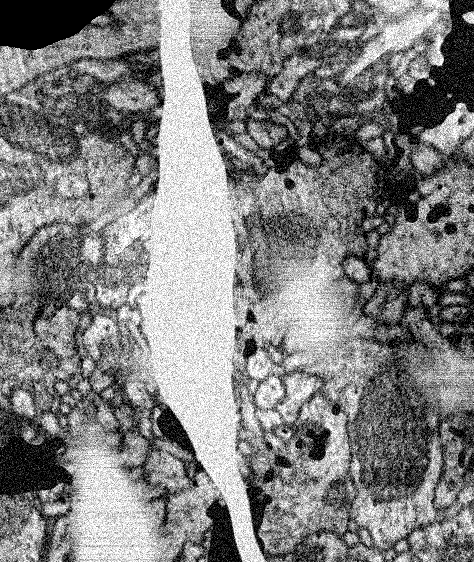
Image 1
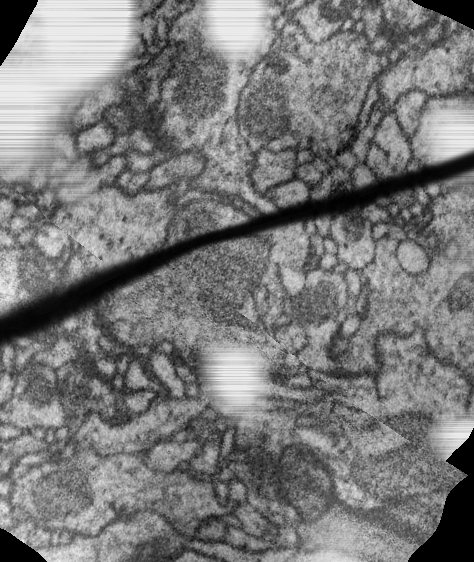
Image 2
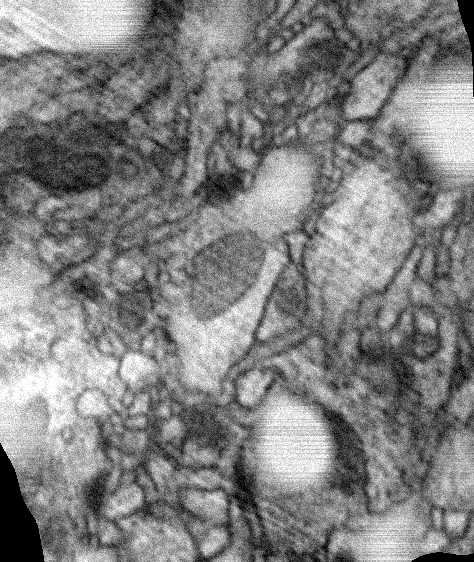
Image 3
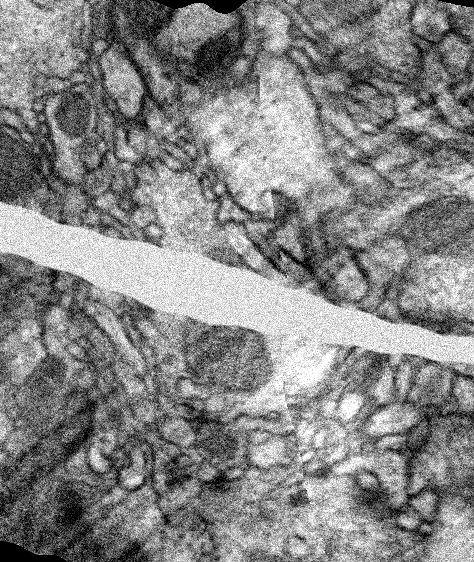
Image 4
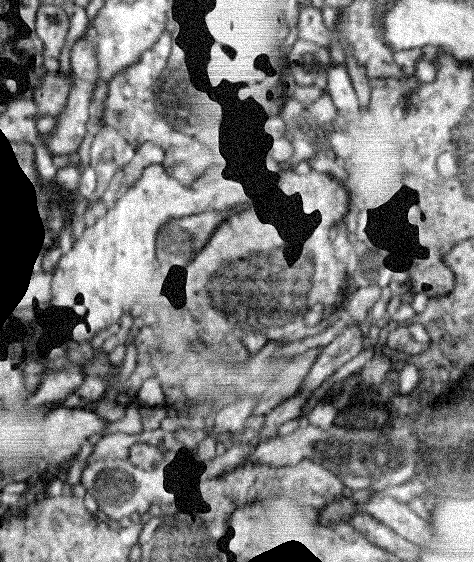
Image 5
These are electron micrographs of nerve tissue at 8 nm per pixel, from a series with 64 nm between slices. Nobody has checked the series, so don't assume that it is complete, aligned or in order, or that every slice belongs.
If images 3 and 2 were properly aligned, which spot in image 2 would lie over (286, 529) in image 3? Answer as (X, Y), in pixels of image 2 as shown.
(357, 67)

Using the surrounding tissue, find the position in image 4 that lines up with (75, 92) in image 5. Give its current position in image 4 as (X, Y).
(457, 134)

